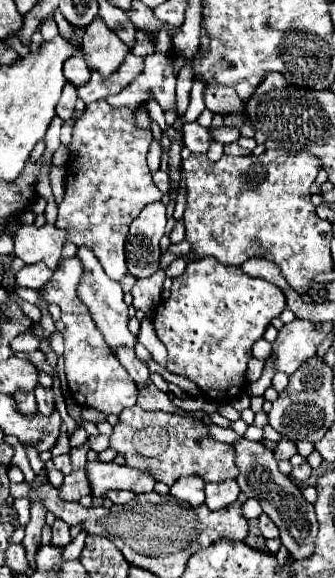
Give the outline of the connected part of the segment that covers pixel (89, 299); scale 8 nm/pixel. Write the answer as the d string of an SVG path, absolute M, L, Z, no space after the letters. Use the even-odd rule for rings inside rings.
M78 247L76 257L82 261L82 267L84 267L84 275L80 279L78 293L86 293L86 307L90 309L98 329L104 333L106 343L110 345L110 349L134 347L136 345L136 337L128 331L128 307L126 307L126 303L122 299L124 293L122 293L120 283L108 279L108 275L104 273L100 261L96 259L96 255L88 247Z

